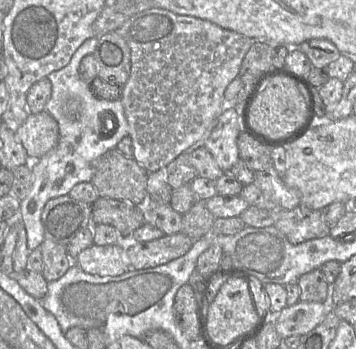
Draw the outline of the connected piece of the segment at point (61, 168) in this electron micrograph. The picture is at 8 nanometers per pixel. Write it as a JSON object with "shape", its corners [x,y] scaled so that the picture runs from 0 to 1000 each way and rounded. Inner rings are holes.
{"shape":[[[275,109],[239,115],[208,149],[191,186],[140,209],[146,264],[126,301],[132,318],[166,361],[166,413],[118,450],[87,458],[90,527],[73,564],[59,576],[48,630],[65,639],[84,719],[110,711],[126,688],[115,616],[126,585],[146,567],[191,559],[205,533],[225,521],[253,521],[267,496],[258,464],[301,433],[326,427],[329,413],[362,384],[362,358],[340,287],[303,289],[272,284],[250,241],[222,218],[222,183],[233,163],[261,155]],[[317,330],[323,367],[303,352],[301,335]],[[309,372],[317,372],[309,381]]]}

